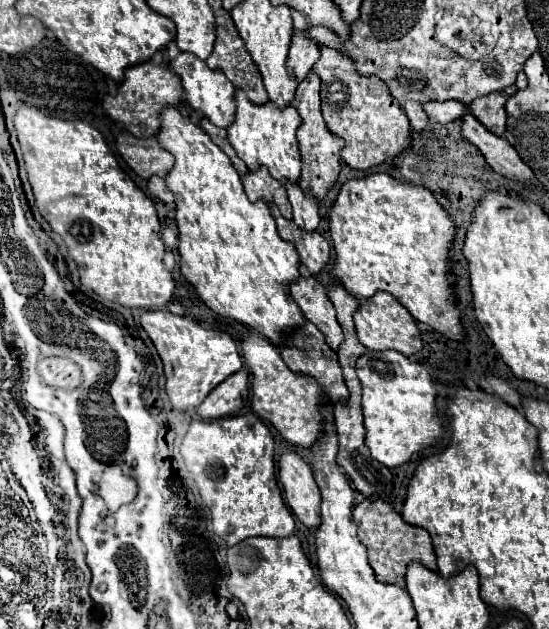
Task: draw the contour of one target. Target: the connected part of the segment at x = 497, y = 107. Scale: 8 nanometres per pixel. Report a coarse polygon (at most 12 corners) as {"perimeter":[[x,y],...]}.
{"perimeter":[[501,92],[471,102],[471,114],[503,136],[507,98]]}

